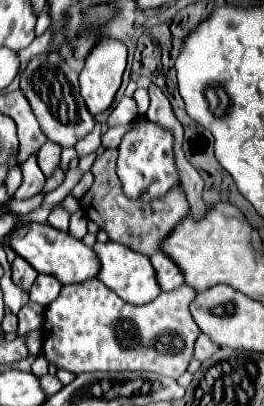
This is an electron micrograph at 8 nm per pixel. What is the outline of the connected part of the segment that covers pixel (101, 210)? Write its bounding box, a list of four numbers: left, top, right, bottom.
[80,150,190,256]

